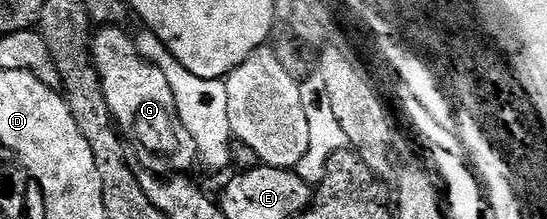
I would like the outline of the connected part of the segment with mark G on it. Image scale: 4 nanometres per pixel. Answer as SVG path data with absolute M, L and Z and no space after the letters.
M119 26L100 27L91 42L91 57L95 59L95 69L101 78L114 127L133 149L134 159L135 156L139 159L142 169L164 178L190 173L190 168L199 160L199 151L197 142L193 142L193 134L185 130L177 114L169 78L165 78L157 66L141 58L138 43L123 31Z

